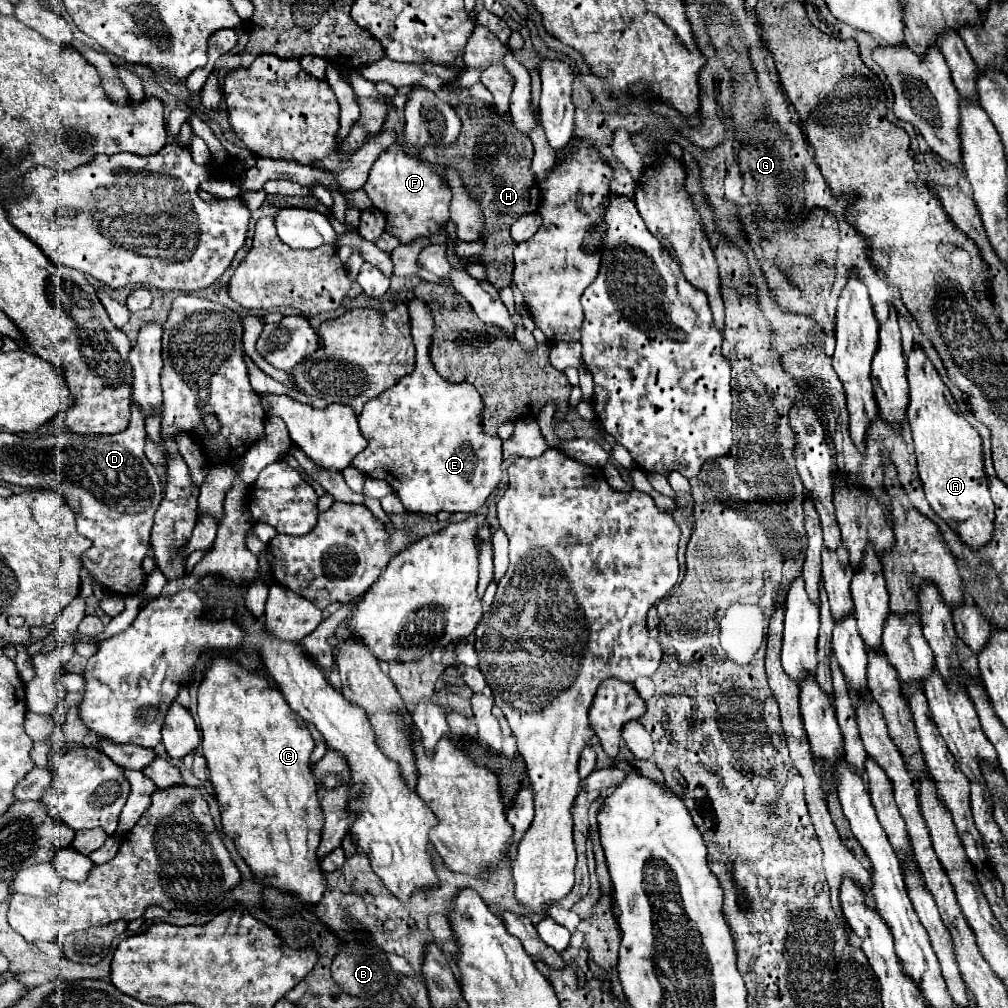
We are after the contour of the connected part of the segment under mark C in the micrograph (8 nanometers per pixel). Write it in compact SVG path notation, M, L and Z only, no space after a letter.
M220 655L214 657L212 663L208 665L208 669L204 671L204 681L198 687L198 717L200 717L200 729L202 729L202 749L204 749L204 757L208 761L208 769L210 769L210 781L216 793L216 801L220 807L220 827L222 831L234 841L236 851L240 853L240 857L246 861L246 865L252 869L254 873L254 881L266 887L276 887L280 891L290 893L294 899L298 899L304 909L314 909L316 903L322 899L324 891L326 891L326 877L320 871L320 859L316 855L316 849L320 845L320 833L324 829L324 815L322 815L322 805L318 799L318 787L316 787L316 779L312 775L312 761L310 755L314 751L314 739L306 727L306 721L300 719L300 715L296 715L296 711L290 709L290 705L286 703L282 691L268 683L268 679L264 675L254 675L246 669L242 669L238 663L234 663L232 659Z

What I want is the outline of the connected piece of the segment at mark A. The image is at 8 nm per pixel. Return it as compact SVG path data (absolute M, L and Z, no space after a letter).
M914 349L906 355L906 363L910 379L908 423L916 445L918 473L926 499L934 513L958 533L960 541L972 551L978 551L988 545L994 535L994 503L990 499L982 463L982 439L978 431L962 417L962 413L958 413L952 393L942 383L924 351Z

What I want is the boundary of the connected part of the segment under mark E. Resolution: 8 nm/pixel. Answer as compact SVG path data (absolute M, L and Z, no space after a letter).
M420 299L408 303L412 317L412 337L416 345L416 369L400 379L396 387L386 389L382 395L366 403L358 417L360 429L368 439L368 447L356 455L352 467L358 467L364 475L386 481L400 497L402 505L410 513L476 513L484 507L490 493L502 479L502 441L482 431L480 415L484 409L482 397L468 383L448 383L432 367L428 347L432 339L432 311Z

